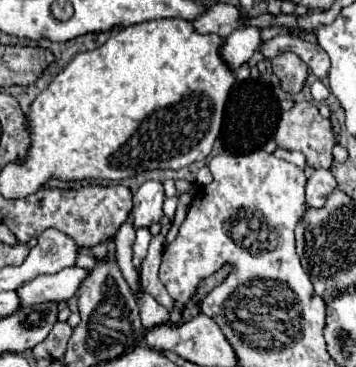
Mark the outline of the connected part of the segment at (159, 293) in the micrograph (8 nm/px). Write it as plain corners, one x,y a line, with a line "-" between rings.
164,235
152,237
148,257
142,261
142,287
148,295
152,295
166,309
178,309
174,299
168,295
166,287
158,279
158,267
160,267
160,261
162,261
162,253
160,253
162,251
162,241
164,241

